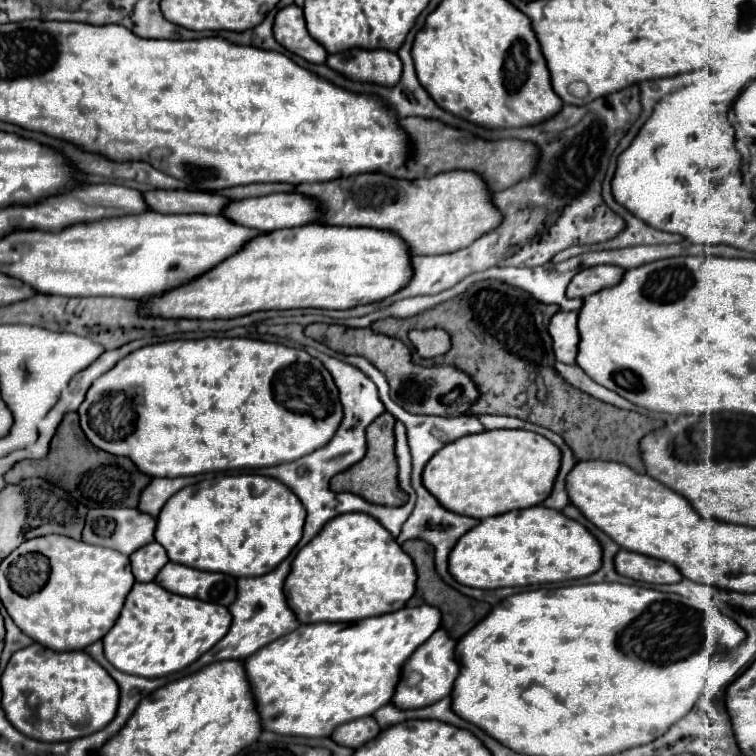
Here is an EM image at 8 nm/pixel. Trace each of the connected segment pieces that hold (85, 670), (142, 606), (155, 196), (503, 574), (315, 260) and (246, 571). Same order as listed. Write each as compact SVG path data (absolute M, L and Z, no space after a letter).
M41 644L17 650L1 674L3 710L25 736L39 742L69 742L105 728L119 704L115 680L85 652L55 652Z
M135 582L115 626L103 638L105 658L121 672L147 678L167 676L211 650L227 634L229 626L231 614L221 604L173 594L155 582Z
M149 190L143 194L147 208L159 214L219 214L229 202L221 196L189 190Z
M531 506L481 520L455 544L449 568L451 576L463 586L495 590L585 578L599 570L601 556L599 542L593 534L587 534L585 526L551 508Z
M305 224L267 232L259 240L251 240L239 256L231 256L231 260L223 260L207 276L199 276L195 284L183 284L183 288L175 288L167 296L155 296L155 300L143 302L155 316L189 320L237 318L257 310L347 310L383 300L401 290L411 278L409 260L405 242L393 232Z
M237 474L223 476L213 484L195 484L173 494L157 516L155 540L167 550L171 562L187 564L199 570L223 572L229 576L263 576L279 566L281 560L301 540L305 524L305 508L301 500L279 480L259 476L259 474Z

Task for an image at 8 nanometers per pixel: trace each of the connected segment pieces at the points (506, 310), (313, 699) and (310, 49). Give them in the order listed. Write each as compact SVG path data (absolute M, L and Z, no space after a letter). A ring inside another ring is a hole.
M483 280L483 282L473 284L471 288L467 288L467 292L463 292L463 294L469 294L469 296L447 300L447 302L443 302L443 304L439 304L439 306L427 310L427 312L421 312L421 314L417 314L417 316L411 316L411 318L383 318L383 320L377 320L377 322L371 324L371 330L377 332L377 334L385 334L385 336L399 338L399 340L401 340L403 344L407 344L407 346L411 348L411 352L415 354L413 344L407 340L407 332L409 332L409 330L413 330L413 328L419 328L419 330L425 330L425 328L445 328L445 330L451 334L451 342L453 342L451 350L449 350L447 354L439 356L439 358L433 358L433 360L423 360L423 358L417 360L417 358L413 358L413 362L415 362L415 364L421 364L421 366L451 364L451 366L459 368L461 372L467 372L467 374L471 376L471 380L475 382L477 390L479 390L479 398L477 398L477 402L475 402L465 414L469 414L469 416L479 416L479 414L503 414L503 416L517 416L517 418L523 418L523 420L531 420L531 422L535 422L535 424L539 424L539 426L545 426L545 428L557 432L559 436L563 436L563 440L571 446L571 450L573 450L573 454L575 454L577 460L595 460L595 458L601 458L601 460L615 460L615 462L627 464L627 466L633 468L635 472L645 472L643 462L637 464L637 442L639 442L645 434L649 434L651 430L655 430L653 420L651 420L649 416L645 416L645 414L639 414L639 412L633 412L633 410L621 410L621 408L617 408L617 406L611 406L611 404L607 404L607 402L601 402L601 400L597 400L597 398L593 398L593 396L589 396L589 394L585 394L585 392L573 388L569 382L565 382L565 380L557 374L557 370L555 370L555 366L553 366L553 364L555 364L555 356L553 356L553 348L551 348L551 336L549 336L549 332L547 332L547 326L551 317L559 310L557 305L539 303L537 300L531 298L531 294L523 292L521 288L513 288L513 286L503 284L503 282L499 282L499 280ZM541 382L543 382L543 386L545 386L545 398L543 398L543 400L541 400L541 396L539 396L539 392L541 392Z
M425 604L357 622L301 624L295 632L263 646L259 652L245 658L245 674L251 686L257 714L261 718L261 728L279 736L323 738L331 736L339 724L371 716L383 704L389 704L401 678L403 662L439 628L439 624L439 610Z
M291 4L291 6L277 12L275 24L273 24L273 34L275 34L275 40L283 48L287 48L289 52L301 56L307 62L323 64L327 60L327 52L323 50L321 44L317 44L309 36L307 28L305 28L303 10L295 4Z

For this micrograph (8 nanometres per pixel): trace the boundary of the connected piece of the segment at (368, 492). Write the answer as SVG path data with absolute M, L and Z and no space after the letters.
M385 412L379 418L375 418L367 428L367 454L361 462L351 466L349 470L337 474L331 478L331 490L333 492L351 492L359 494L367 502L375 502L381 506L403 506L407 502L407 494L403 496L403 490L397 482L397 460L395 460L395 436L393 436L395 418Z

